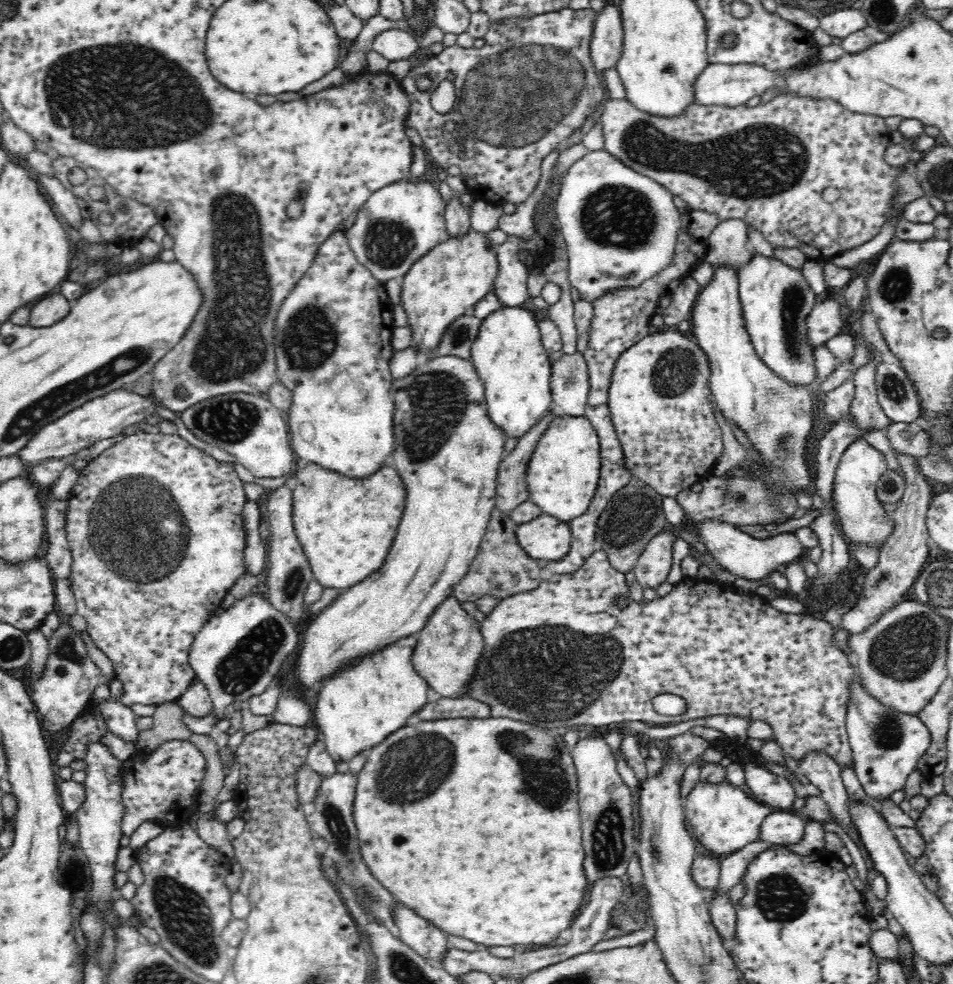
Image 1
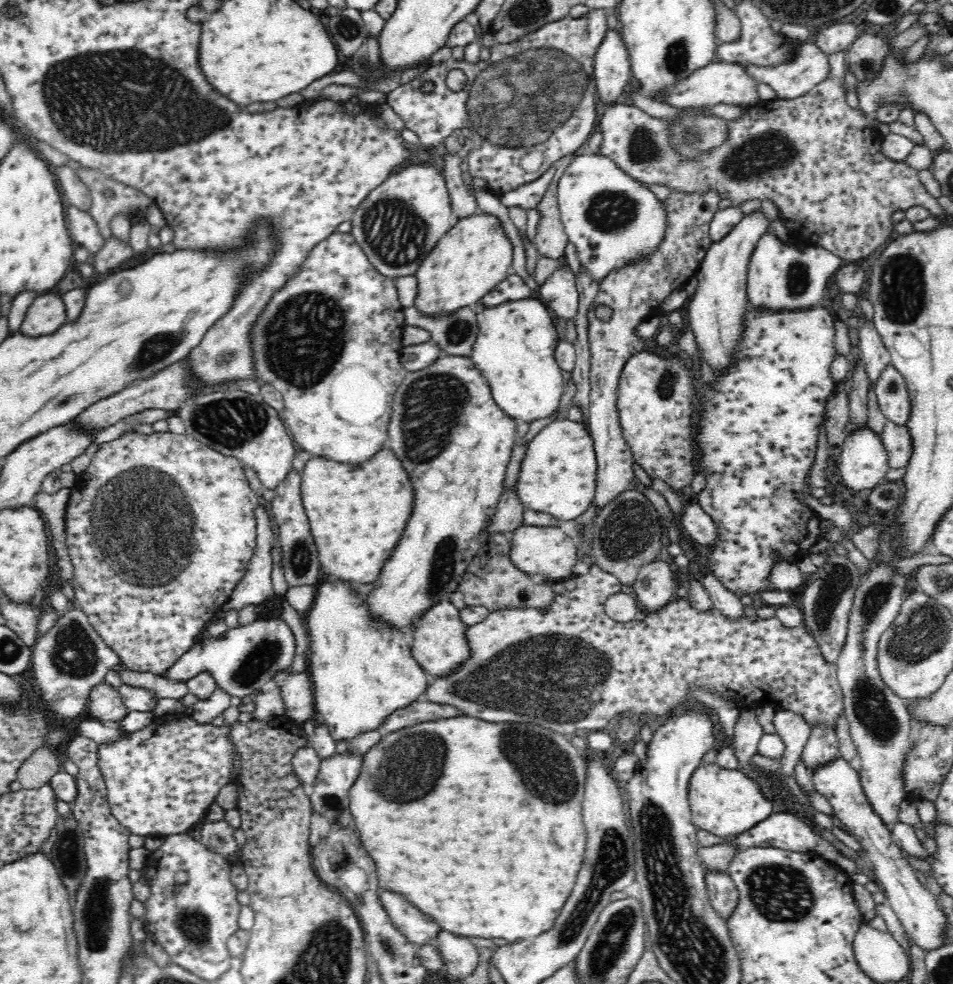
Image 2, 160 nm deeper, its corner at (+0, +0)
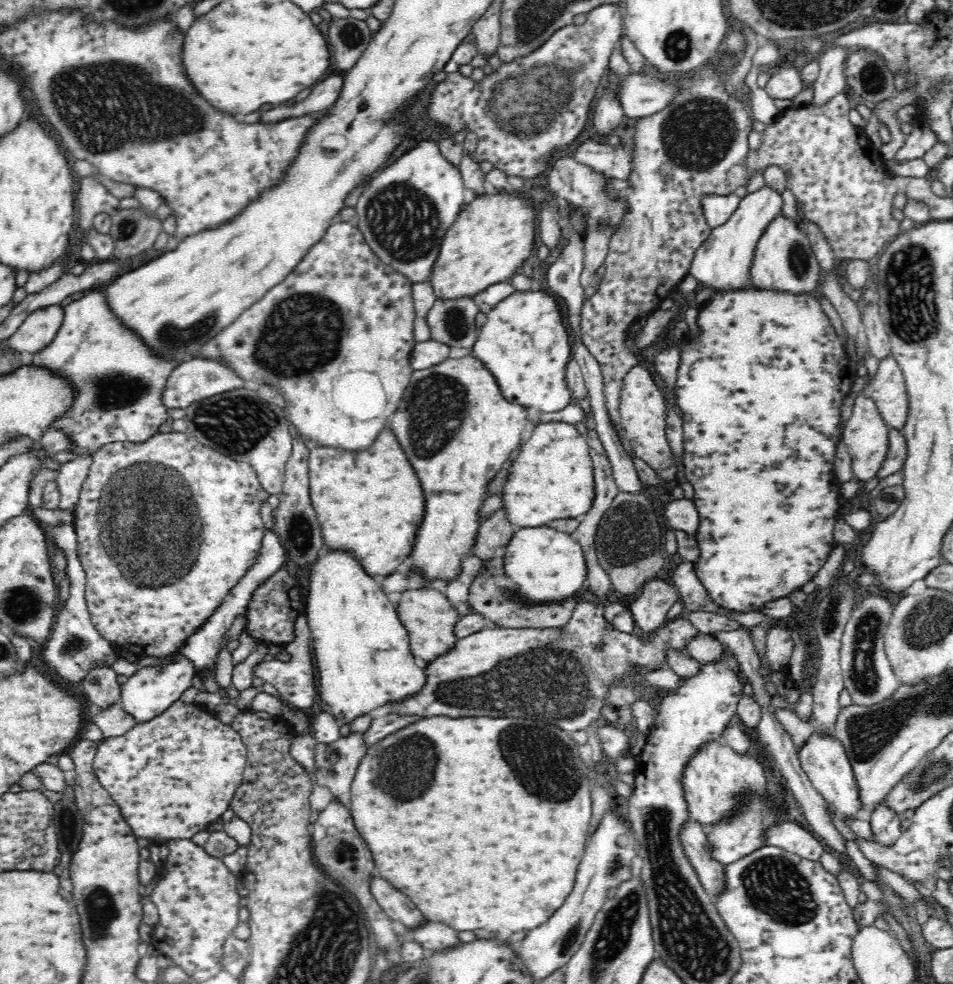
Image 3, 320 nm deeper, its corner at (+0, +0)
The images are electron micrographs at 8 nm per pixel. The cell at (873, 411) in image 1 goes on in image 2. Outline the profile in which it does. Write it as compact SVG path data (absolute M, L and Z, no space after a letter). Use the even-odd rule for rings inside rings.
M866 321L858 328L858 336L860 359L868 378L868 388L874 390L880 372L891 363L891 358L872 322Z

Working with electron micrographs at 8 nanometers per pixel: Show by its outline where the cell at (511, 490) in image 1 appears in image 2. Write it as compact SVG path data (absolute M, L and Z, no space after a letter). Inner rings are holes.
M515 488L510 491L504 491L499 498L487 534L493 532L510 534L515 528L523 524L524 509L524 505L520 501Z

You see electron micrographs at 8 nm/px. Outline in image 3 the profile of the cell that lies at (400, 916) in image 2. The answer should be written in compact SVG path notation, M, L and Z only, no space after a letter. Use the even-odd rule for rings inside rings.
M376 878L370 884L370 890L385 914L392 920L402 922L402 926L406 926L408 930L420 928L426 922L426 918L414 906L414 902L408 900L408 896L404 896L396 888L390 888L390 884L386 884L386 880Z

